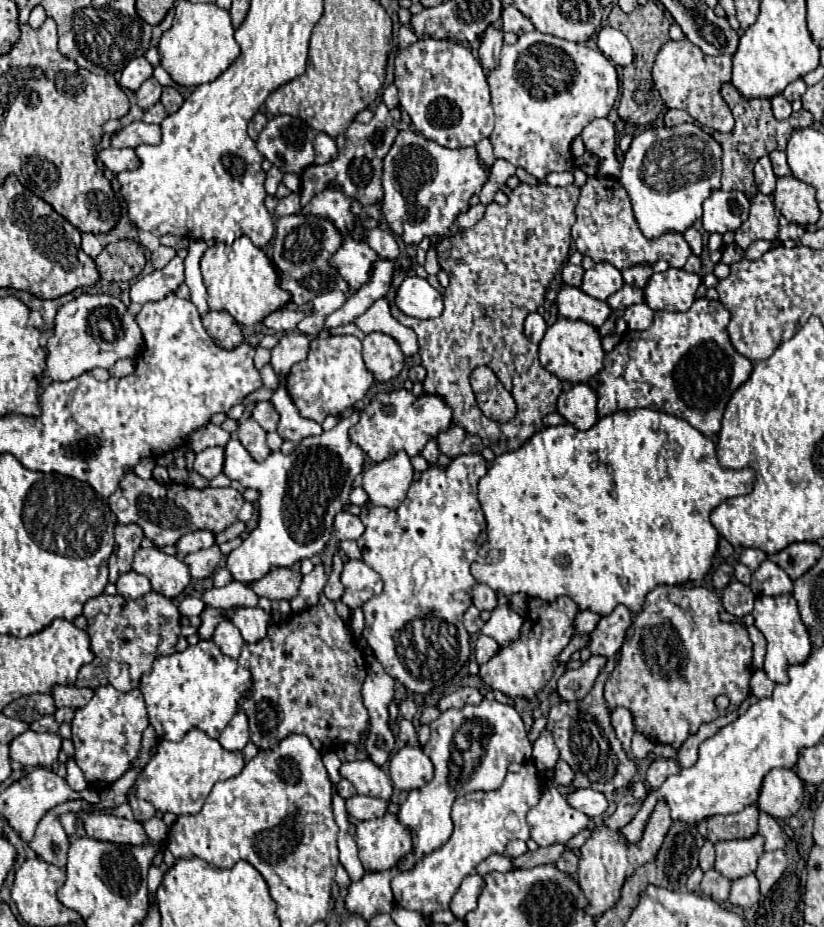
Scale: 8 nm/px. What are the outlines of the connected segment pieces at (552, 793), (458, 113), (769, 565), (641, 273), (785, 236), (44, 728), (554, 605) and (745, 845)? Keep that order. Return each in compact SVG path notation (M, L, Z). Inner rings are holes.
M549 778L541 802L529 810L527 824L531 828L531 838L539 846L549 846L553 842L569 842L589 824L589 816L571 808L559 794L557 780Z
M423 38L401 50L395 58L395 86L399 90L399 102L411 116L411 124L417 132L421 132L427 140L433 140L445 148L469 148L479 140L489 138L493 128L493 108L489 98L489 86L485 70L479 60L473 58L471 50L451 42L451 40L435 40Z
M767 558L753 572L751 590L755 590L755 594L763 594L763 596L777 596L777 594L791 592L793 580L787 576L787 572L781 566L777 566L773 560Z
M637 264L637 266L631 266L631 268L625 268L623 272L623 280L625 284L631 284L631 286L639 286L639 288L645 288L645 284L649 282L653 270L649 264Z
M789 224L789 226L781 228L781 232L779 232L779 240L781 240L781 242L785 242L785 240L793 240L793 242L797 242L803 234L805 234L803 228L799 228L797 224Z
M43 716L43 718L39 718L39 720L35 720L31 724L31 728L35 732L53 732L53 734L59 734L59 724L57 724L55 716Z
M561 596L555 602L547 602L541 598L529 598L529 612L525 614L519 638L511 644L503 646L487 664L479 668L479 678L493 690L505 692L511 698L527 698L533 700L549 682L557 668L557 658L563 648L575 636L575 616L579 614L577 604Z
M755 834L751 838L741 840L723 840L715 844L717 860L715 870L721 872L729 880L743 878L757 868L759 856L765 852L765 838L761 834Z

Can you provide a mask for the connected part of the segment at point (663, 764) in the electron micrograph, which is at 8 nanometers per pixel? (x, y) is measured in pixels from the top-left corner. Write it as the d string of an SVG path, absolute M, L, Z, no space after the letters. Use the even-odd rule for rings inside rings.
M655 758L647 768L647 786L649 790L657 790L671 774L681 772L681 762L677 758Z

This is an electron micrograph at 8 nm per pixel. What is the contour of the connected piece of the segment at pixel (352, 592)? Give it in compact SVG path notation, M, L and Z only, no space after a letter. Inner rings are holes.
M347 560L341 570L341 584L345 586L345 594L341 602L349 608L363 606L371 596L381 594L383 582L377 572L373 572L363 560Z

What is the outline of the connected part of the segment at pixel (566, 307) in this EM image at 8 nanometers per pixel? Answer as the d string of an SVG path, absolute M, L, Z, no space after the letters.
M565 284L557 294L559 314L571 320L585 320L587 324L599 328L611 314L611 308L605 300L591 298L577 286Z

